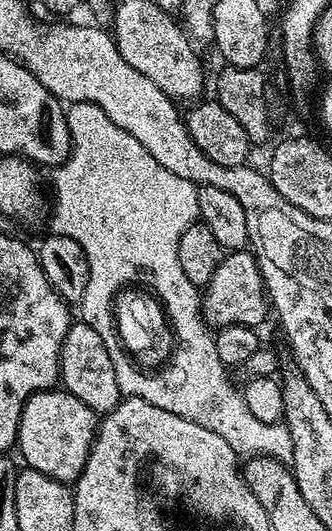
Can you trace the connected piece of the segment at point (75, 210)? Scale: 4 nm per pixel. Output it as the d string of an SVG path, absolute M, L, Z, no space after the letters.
M79 102L68 105L65 109L67 126L71 134L73 149L63 163L52 169L53 192L51 188L51 216L53 212L52 231L59 236L70 236L83 246L83 254L87 254L89 281L87 292L95 292L99 288L107 290L107 280L111 276L119 276L119 280L127 280L133 284L113 284L111 292L107 292L107 316L111 322L113 338L119 344L119 350L127 358L129 364L129 384L147 370L147 376L155 372L155 378L161 372L175 372L175 356L179 352L189 352L189 362L195 360L195 342L201 342L201 366L197 370L197 380L183 382L183 402L161 402L167 404L171 414L185 416L194 420L199 426L207 426L215 430L231 446L238 457L273 456L276 460L292 461L293 447L291 434L284 423L268 424L259 422L259 418L251 418L251 410L247 410L247 402L240 391L233 389L229 381L230 373L225 364L219 362L219 354L215 351L214 333L206 324L203 315L203 296L198 285L183 274L183 266L179 266L179 238L183 230L187 230L199 220L198 185L187 182L187 178L179 178L171 174L171 170L163 170L135 138L127 130L115 126L107 114L97 104Z

